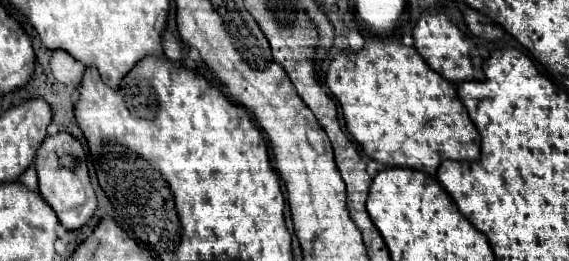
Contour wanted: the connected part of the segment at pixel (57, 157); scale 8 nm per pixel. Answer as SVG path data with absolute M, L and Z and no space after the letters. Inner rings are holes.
M54 133L44 139L36 153L36 173L38 173L38 189L42 199L54 209L58 215L58 221L68 231L78 231L84 227L96 213L98 203L94 189L90 185L88 177L88 165L86 165L86 153L78 139L74 139L70 133Z

